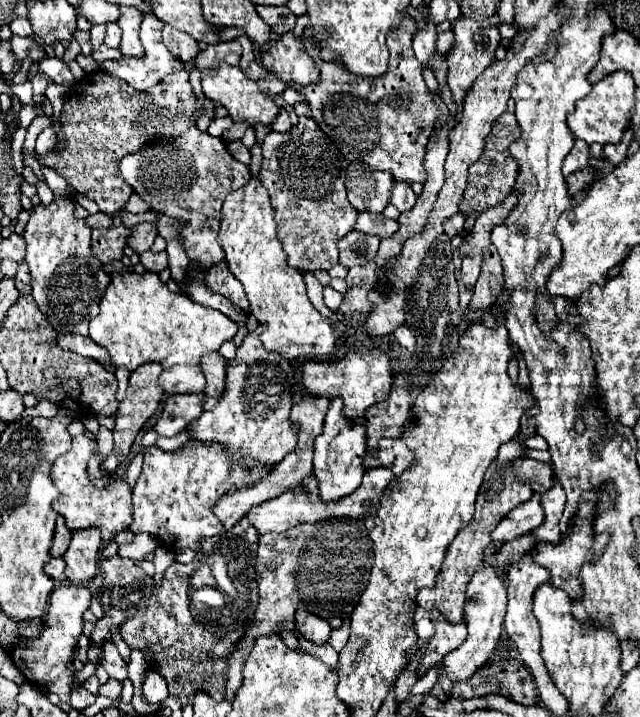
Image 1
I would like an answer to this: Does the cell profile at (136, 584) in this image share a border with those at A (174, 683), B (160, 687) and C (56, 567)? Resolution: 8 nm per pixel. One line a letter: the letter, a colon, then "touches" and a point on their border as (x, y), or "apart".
A: touches (139, 611)
B: apart
C: apart

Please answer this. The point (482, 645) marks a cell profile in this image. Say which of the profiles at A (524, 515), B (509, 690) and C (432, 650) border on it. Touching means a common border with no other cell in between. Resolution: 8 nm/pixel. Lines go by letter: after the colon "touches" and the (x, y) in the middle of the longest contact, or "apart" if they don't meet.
A: touches (516, 538)
B: touches (466, 680)
C: touches (461, 643)

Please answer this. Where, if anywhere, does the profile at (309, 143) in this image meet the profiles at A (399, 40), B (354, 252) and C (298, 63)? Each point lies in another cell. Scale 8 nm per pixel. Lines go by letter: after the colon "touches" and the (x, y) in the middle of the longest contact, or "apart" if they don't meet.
A: touches (330, 139)
B: touches (337, 244)
C: apart

